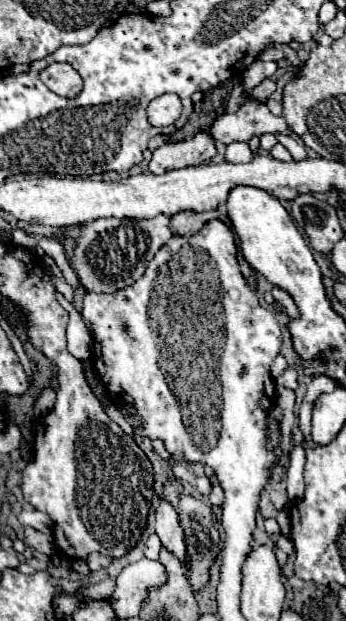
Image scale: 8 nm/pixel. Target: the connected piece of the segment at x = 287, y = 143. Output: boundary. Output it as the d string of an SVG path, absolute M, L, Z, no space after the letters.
M276 133L276 139L290 151L294 161L304 161L306 159L306 147L302 145L302 141L292 139L290 135L284 135L284 133Z

